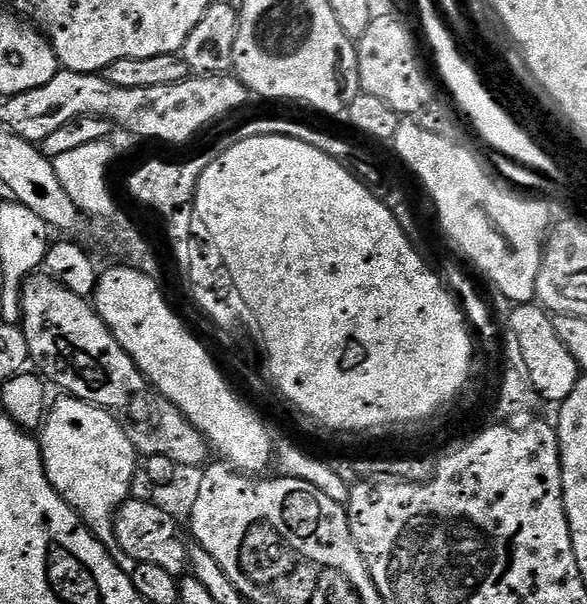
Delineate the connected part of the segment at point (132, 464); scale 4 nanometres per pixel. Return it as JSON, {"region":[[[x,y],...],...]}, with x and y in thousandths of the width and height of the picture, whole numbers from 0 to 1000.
{"region":[[[102,654],[102,662],[85,671],[83,680],[65,717],[66,743],[73,753],[77,785],[101,820],[119,841],[135,849],[164,891],[181,907],[201,909],[203,899],[196,889],[196,851],[203,839],[218,828],[223,820],[223,800],[230,790],[233,773],[233,743],[225,732],[218,710],[210,710],[201,702],[198,690],[179,675],[167,675],[164,669],[153,669],[143,662],[133,662],[129,656]]]}

